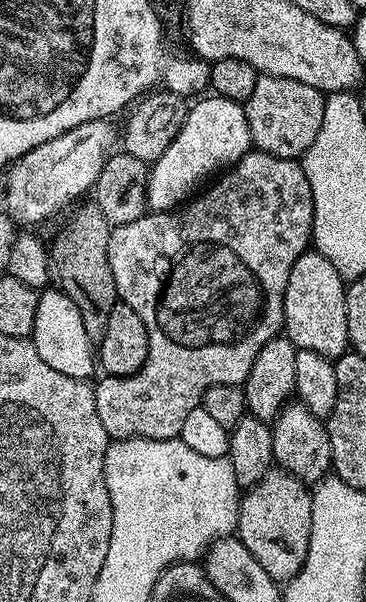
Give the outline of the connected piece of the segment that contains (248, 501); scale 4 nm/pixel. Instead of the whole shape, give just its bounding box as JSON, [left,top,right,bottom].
[235,469,312,584]

